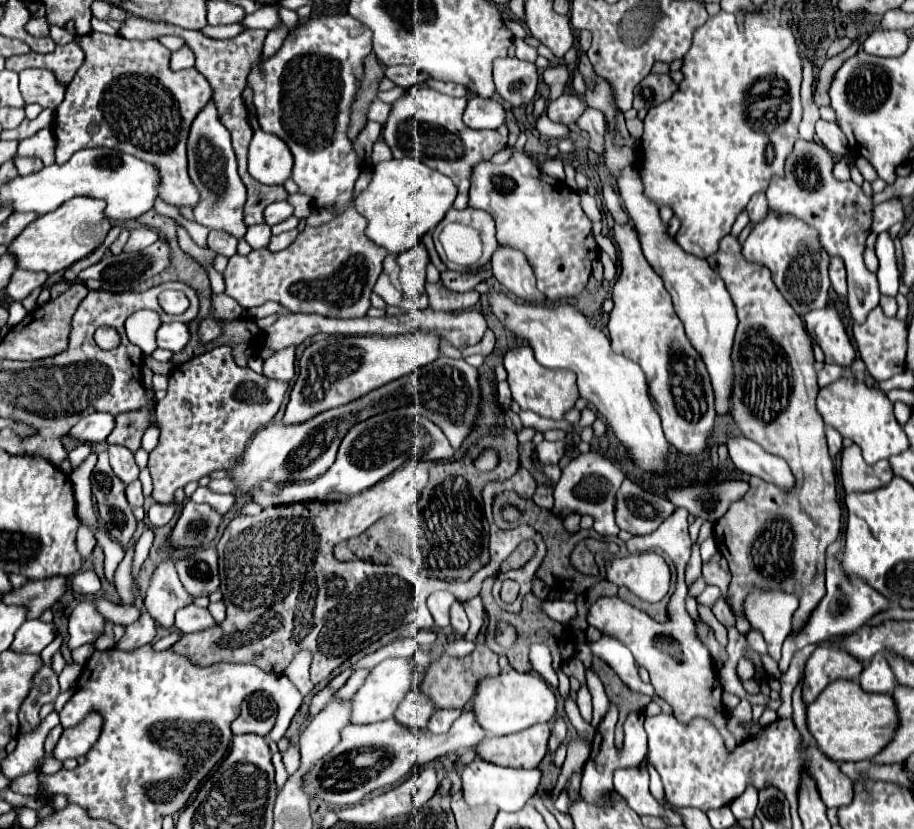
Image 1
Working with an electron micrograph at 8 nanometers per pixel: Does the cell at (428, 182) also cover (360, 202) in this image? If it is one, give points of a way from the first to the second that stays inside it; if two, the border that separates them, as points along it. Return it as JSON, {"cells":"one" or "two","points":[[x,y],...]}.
{"cells":"one","points":[[423,182],[397,192]]}

